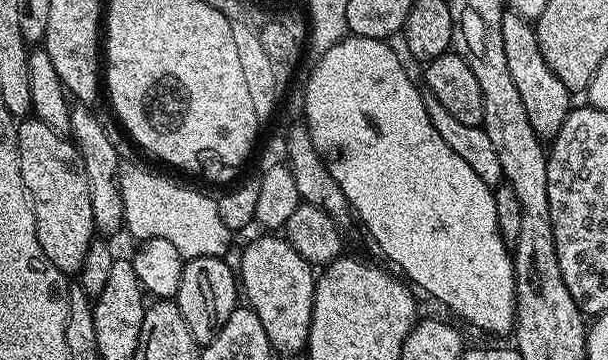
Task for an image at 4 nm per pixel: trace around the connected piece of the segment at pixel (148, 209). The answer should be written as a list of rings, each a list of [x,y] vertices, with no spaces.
[[[128,161],[121,164],[118,179],[127,232],[130,231],[138,239],[171,245],[186,261],[220,259],[225,256],[232,235],[219,219],[219,202],[216,199]]]

